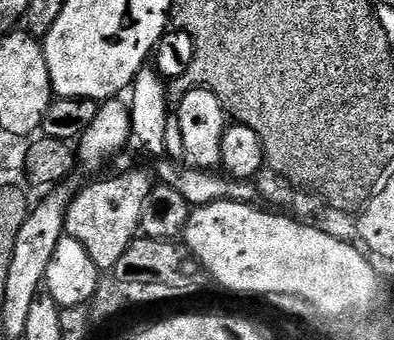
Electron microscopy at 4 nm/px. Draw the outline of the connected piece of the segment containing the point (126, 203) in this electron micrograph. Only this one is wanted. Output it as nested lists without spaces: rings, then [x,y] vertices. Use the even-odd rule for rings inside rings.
[[[132,169],[80,189],[65,213],[65,233],[82,242],[100,272],[110,272],[140,230],[141,206],[153,189],[152,176]]]

